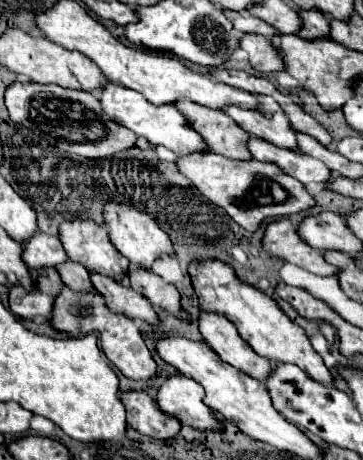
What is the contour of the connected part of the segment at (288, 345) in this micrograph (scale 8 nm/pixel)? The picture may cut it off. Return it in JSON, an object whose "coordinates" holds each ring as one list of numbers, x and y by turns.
{"coordinates":[[201,260,201,264,189,264,191,284,199,298,199,308,207,312,219,312,227,316,239,330,241,338,253,346,257,354,269,360,283,360,297,364,303,372,307,372,313,380,321,384,333,384,333,376,329,368,323,364,321,356,313,350,303,328,293,324,285,312,277,306,277,302,265,296,255,286,241,282,235,270,221,260]]}

